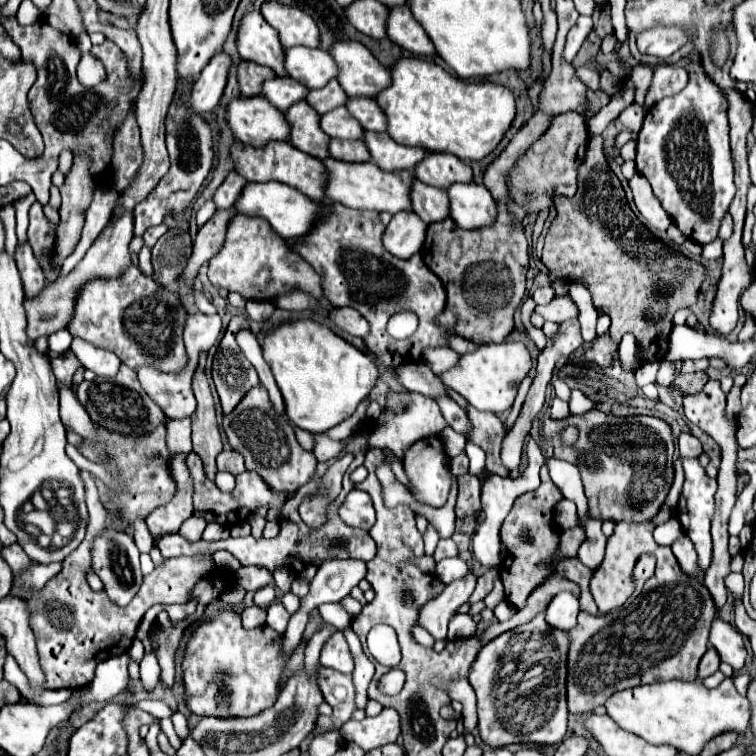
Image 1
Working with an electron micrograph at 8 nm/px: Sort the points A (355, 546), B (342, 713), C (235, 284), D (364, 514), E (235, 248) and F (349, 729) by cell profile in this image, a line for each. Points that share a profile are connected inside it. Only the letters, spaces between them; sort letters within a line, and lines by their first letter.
A
B
C E
D
F

